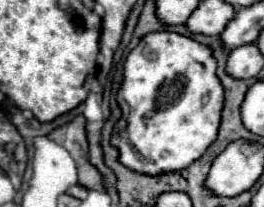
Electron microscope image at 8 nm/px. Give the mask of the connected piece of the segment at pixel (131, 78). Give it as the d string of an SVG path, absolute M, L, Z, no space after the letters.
M172 31L148 33L138 47L130 51L124 63L124 83L118 91L122 121L118 121L116 135L112 135L112 145L120 149L120 161L126 167L158 175L160 171L184 169L206 153L218 137L224 109L224 85L218 79L216 69L216 57L206 43Z

